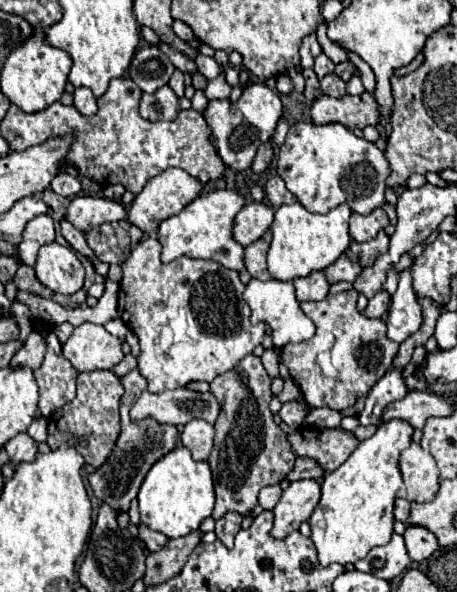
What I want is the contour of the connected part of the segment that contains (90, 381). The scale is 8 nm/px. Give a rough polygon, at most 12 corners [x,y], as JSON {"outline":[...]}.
{"outline":[[110,370],[78,374],[48,418],[48,446],[72,436],[100,468],[120,436],[124,388]]}

